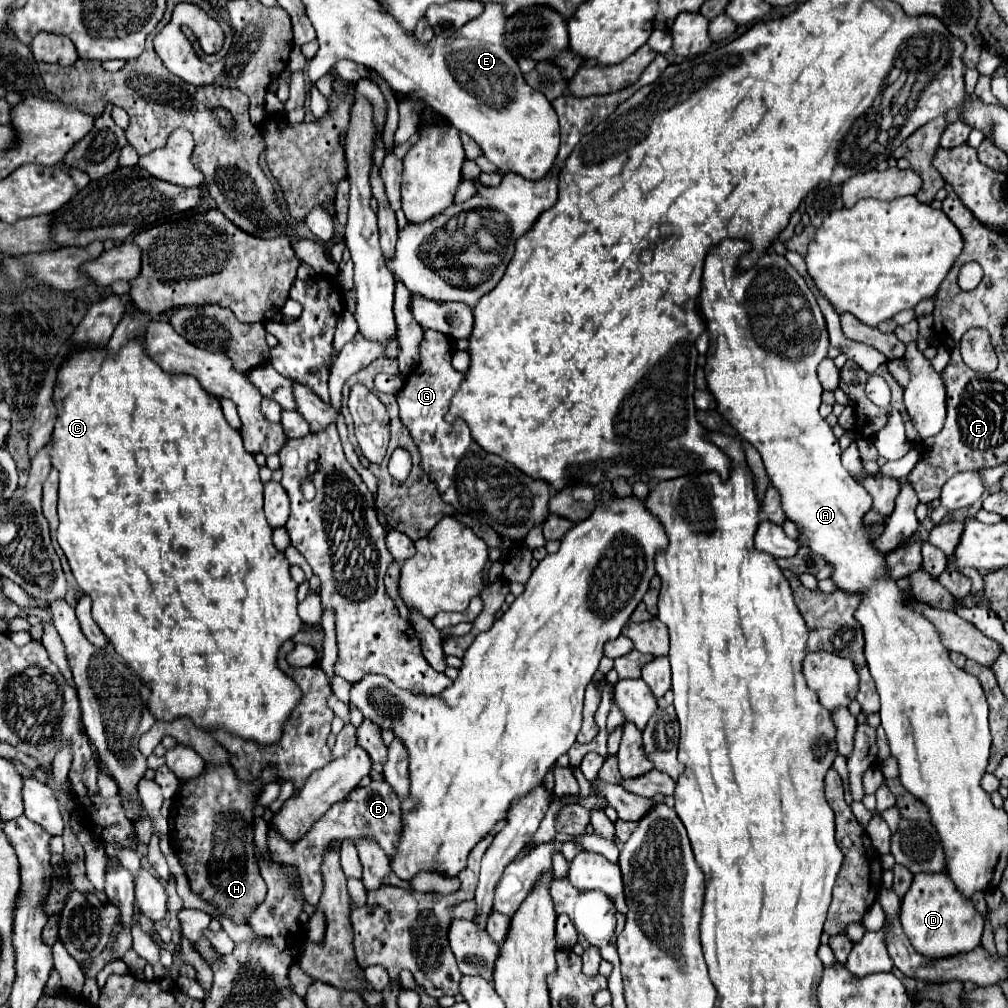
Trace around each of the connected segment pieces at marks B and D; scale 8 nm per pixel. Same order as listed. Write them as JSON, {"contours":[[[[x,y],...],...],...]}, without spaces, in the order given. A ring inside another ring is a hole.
{"contours":[[[[371,781],[367,787],[353,789],[343,801],[335,803],[315,825],[293,845],[287,839],[283,839],[275,829],[269,829],[267,833],[267,849],[271,853],[271,859],[277,863],[293,865],[297,867],[303,883],[303,895],[309,905],[317,905],[319,897],[323,893],[323,875],[319,871],[319,865],[323,861],[323,853],[333,841],[357,841],[361,837],[375,839],[379,847],[387,853],[387,857],[395,855],[397,843],[399,843],[399,829],[401,829],[401,801],[395,795],[393,787],[387,781]]],[[[919,873],[903,897],[901,925],[911,945],[929,959],[953,957],[973,951],[981,943],[983,917],[975,905],[959,893],[947,873]]]]}

